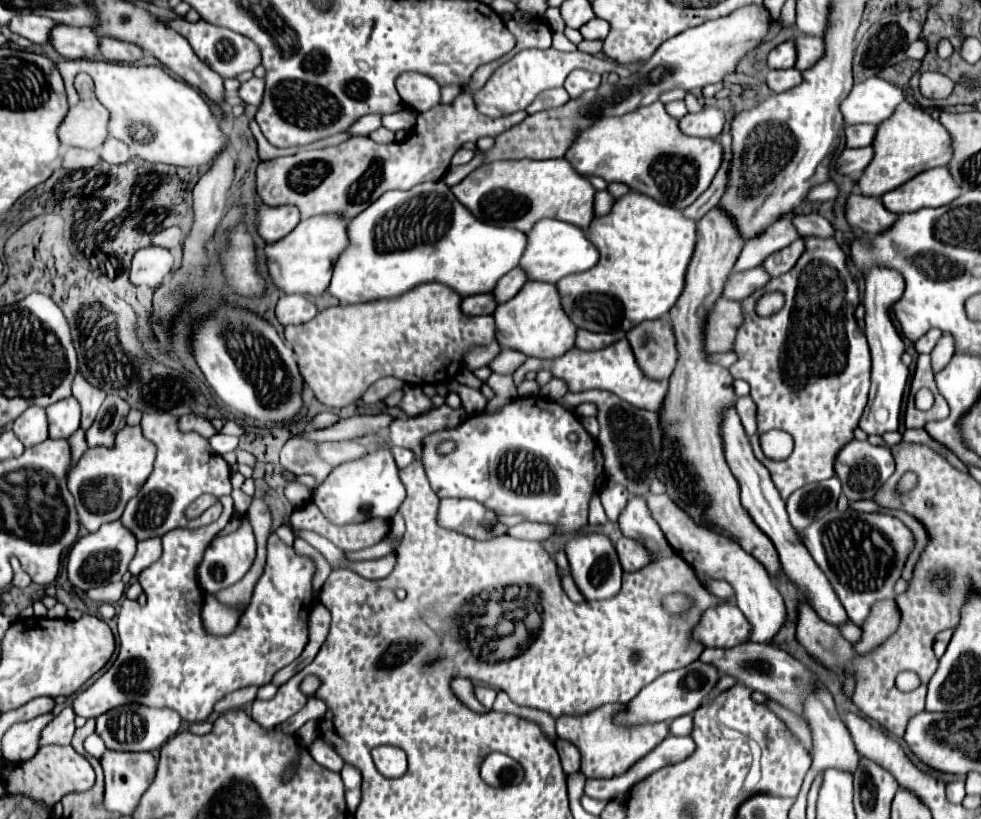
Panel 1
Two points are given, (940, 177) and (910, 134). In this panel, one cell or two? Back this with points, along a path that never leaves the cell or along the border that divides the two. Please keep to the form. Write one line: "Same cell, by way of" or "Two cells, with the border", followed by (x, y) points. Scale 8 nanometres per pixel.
Two cells, with the border (898, 186), (902, 186), (904, 182), (909, 182), (910, 178), (914, 178), (916, 174), (921, 174), (924, 170), (934, 169), (936, 166), (948, 167)

